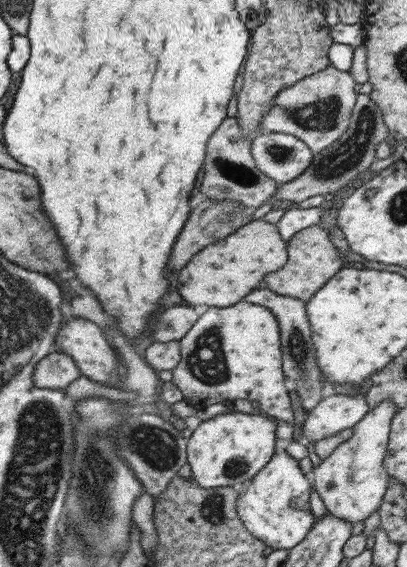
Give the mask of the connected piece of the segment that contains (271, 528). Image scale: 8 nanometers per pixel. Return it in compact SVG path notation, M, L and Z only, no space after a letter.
M276 449L271 465L259 471L259 477L243 481L238 485L238 514L253 538L259 539L273 550L291 549L298 545L313 527L314 518L309 507L309 485L301 473L298 461L289 456L284 449Z

